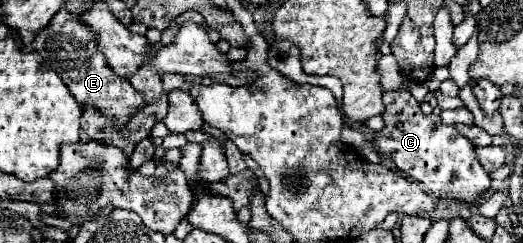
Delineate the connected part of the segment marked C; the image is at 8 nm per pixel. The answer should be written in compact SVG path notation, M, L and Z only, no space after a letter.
M408 90L384 92L384 106L386 112L382 118L386 126L376 134L374 148L400 172L410 176L414 182L424 184L428 194L434 194L436 198L456 198L478 204L478 200L490 190L492 180L478 164L472 142L458 134L454 126L442 124L438 116L422 114L420 104Z

